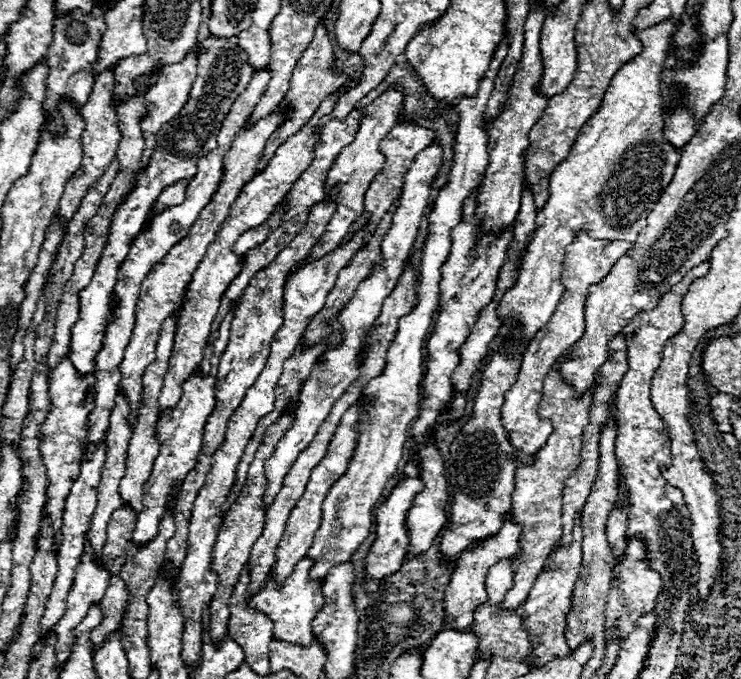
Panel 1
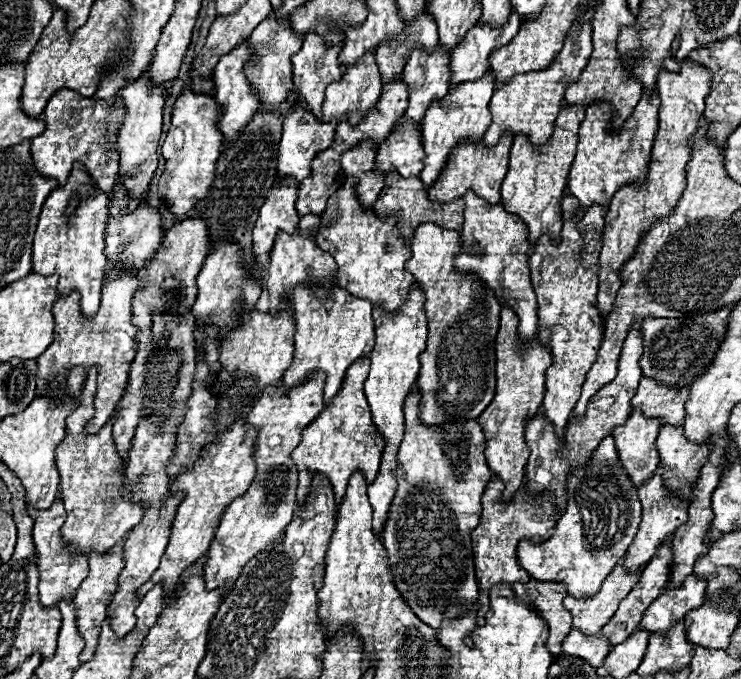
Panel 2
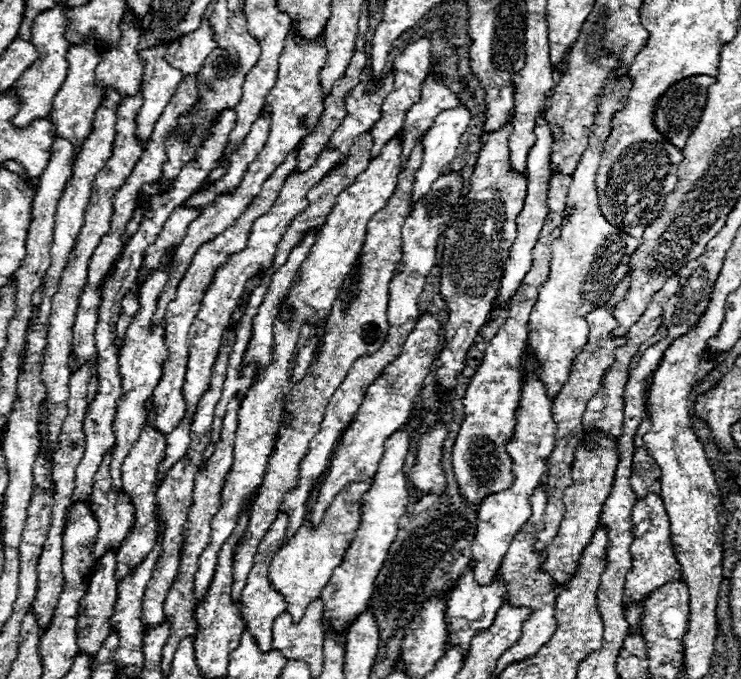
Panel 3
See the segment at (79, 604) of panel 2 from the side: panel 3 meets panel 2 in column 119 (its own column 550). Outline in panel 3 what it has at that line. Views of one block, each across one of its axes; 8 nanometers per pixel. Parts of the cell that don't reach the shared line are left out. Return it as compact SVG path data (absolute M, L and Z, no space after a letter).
M598 434L598 444L600 446L594 452L578 444L574 466L572 466L574 484L564 488L564 518L562 518L558 536L546 548L546 562L542 564L542 570L552 576L552 580L556 582L556 590L562 590L564 584L568 584L574 578L578 560L584 548L588 546L588 540L592 538L594 530L598 528L598 516L602 512L602 504L614 482L614 472L618 466L616 442L612 438L606 438L604 434Z

